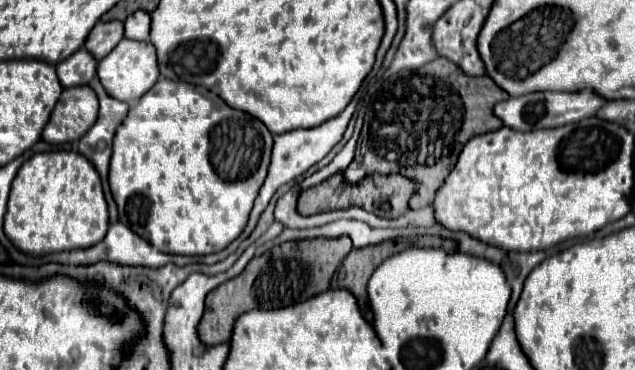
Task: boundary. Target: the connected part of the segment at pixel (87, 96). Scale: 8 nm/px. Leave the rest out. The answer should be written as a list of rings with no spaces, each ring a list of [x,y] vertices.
[[[87,85],[63,89],[41,139],[51,145],[73,143],[93,127],[95,119],[97,97],[93,97],[93,91]]]

